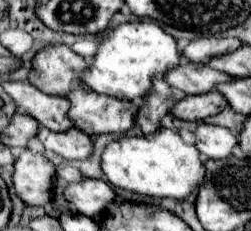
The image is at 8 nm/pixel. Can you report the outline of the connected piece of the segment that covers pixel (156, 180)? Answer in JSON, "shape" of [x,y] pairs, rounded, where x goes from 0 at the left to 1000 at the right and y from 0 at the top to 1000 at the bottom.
{"shape":[[[633,558],[594,593],[482,593],[426,628],[410,654],[410,740],[426,775],[482,818],[586,853],[737,861],[785,827],[817,766],[817,714],[777,628],[729,619],[705,567]]]}

